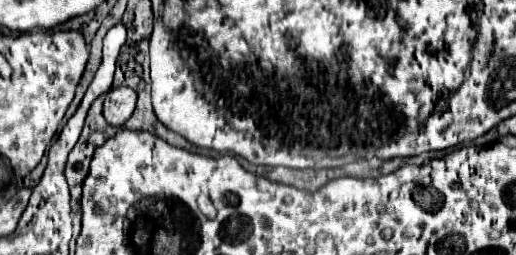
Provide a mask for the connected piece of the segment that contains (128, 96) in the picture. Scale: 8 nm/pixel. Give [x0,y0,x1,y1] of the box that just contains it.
[104,87,136,125]

